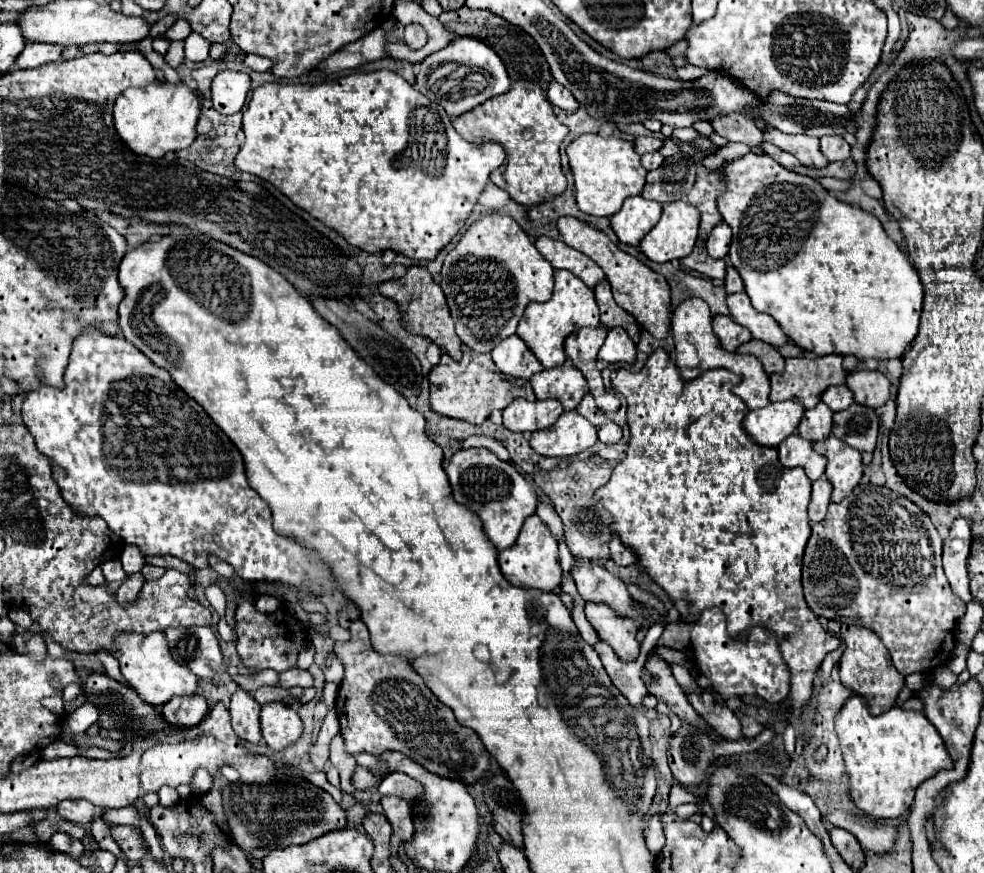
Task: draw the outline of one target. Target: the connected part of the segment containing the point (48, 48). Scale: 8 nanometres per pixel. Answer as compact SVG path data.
M30 43L30 47L22 51L16 65L20 69L26 69L26 67L38 67L50 61L60 61L62 51L64 51L64 45L58 45L58 43Z

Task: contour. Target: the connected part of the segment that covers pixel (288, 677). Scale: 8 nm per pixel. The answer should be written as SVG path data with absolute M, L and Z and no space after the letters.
M288 669L284 673L280 673L280 687L284 689L292 689L292 687L312 687L314 679L310 675L310 671L304 671L304 669Z

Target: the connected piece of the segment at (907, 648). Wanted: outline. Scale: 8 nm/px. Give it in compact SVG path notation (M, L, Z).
M862 481L846 499L828 505L824 521L812 523L812 535L804 551L802 585L808 607L826 619L862 623L878 633L902 675L928 671L950 659L954 649L954 627L964 615L962 603L946 583L942 571L942 539L932 521L906 497L886 487Z

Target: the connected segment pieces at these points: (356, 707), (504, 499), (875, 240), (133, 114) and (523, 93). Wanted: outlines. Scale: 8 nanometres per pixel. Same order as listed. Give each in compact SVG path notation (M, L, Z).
M360 619L354 621L350 627L350 641L346 643L336 641L334 657L346 669L342 681L344 687L340 685L338 699L336 699L336 713L340 721L340 733L344 733L344 747L348 755L352 757L358 753L382 755L384 751L400 751L412 761L426 767L430 773L462 781L464 785L474 785L486 777L486 773L490 771L490 753L486 751L478 733L460 725L454 719L452 709L448 709L434 697L434 693L424 683L422 675L406 659L402 659L400 655L378 653L372 647L370 633Z
M460 449L444 465L444 471L450 479L454 499L480 517L484 533L492 541L492 545L498 551L512 547L524 519L534 515L538 507L534 487L516 471L514 463L500 461L488 449Z
M748 153L736 161L730 161L728 165L724 165L724 173L726 173L726 191L724 195L720 195L718 199L718 211L722 213L724 221L732 227L732 243L730 243L730 261L732 265L738 269L738 273L744 279L744 289L754 305L754 309L768 313L770 317L774 317L774 321L782 327L782 331L802 349L812 351L816 355L830 355L830 353L838 353L838 355L856 355L858 359L890 359L890 357L902 357L906 345L912 343L912 339L918 333L918 321L920 321L920 311L922 311L922 283L912 267L912 263L908 261L908 257L900 251L900 247L886 235L882 223L870 215L868 211L842 203L836 197L832 197L816 179L808 177L808 175L800 175L794 171L784 169L782 165L774 163L768 155L756 155L756 153Z
M152 83L146 89L130 87L114 103L114 125L122 141L134 153L158 159L168 151L180 151L196 139L196 123L202 109L202 97L186 83Z
M516 81L512 83L510 91L488 99L482 103L482 107L456 117L452 123L454 129L470 143L502 145L506 163L490 175L490 181L508 191L514 201L522 205L534 205L560 195L566 189L566 177L560 165L560 145L568 131L566 125L556 119L554 109L540 85L530 81Z

